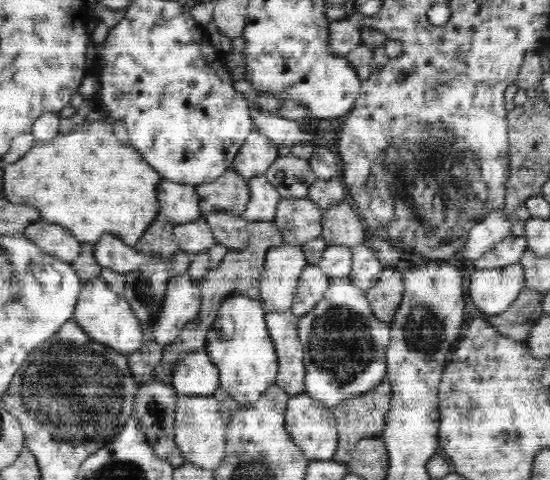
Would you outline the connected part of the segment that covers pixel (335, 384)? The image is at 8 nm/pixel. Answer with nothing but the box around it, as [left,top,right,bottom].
[298,279,390,408]

